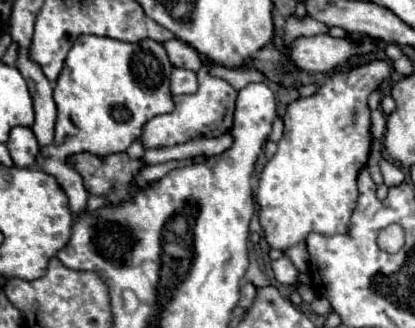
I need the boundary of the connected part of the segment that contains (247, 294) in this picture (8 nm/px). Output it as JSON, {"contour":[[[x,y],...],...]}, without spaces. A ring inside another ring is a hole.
{"contour":[[[245,283],[245,285],[243,285],[243,289],[241,289],[241,301],[239,301],[239,307],[241,307],[243,311],[247,311],[247,309],[251,307],[251,303],[253,303],[253,299],[255,299],[255,293],[257,293],[257,289],[255,289],[253,283]]]}

